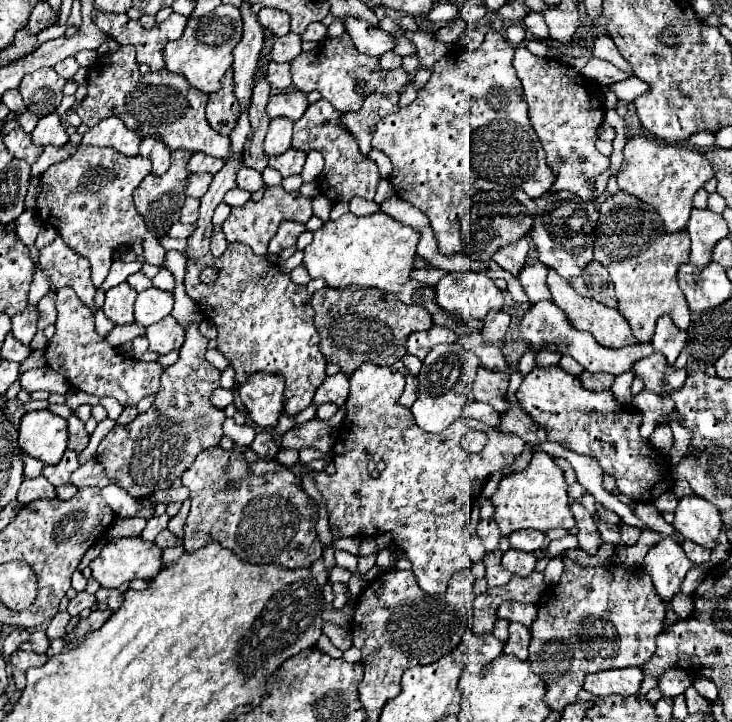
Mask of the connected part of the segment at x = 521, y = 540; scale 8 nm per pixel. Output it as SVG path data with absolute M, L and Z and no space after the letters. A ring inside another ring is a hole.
M540 530L512 532L508 538L516 550L524 550L524 552L536 552L546 544L546 532L540 532Z

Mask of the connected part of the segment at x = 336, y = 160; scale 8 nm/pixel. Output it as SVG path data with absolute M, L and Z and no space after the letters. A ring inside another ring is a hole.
M318 100L310 104L300 120L294 122L294 140L292 146L298 150L318 150L324 156L324 170L318 176L320 192L330 198L332 202L350 202L354 196L360 196L364 200L372 200L376 186L378 186L378 168L374 160L364 156L358 148L358 142L354 136L350 136L350 130L346 130L340 122L342 112L338 112L328 100Z

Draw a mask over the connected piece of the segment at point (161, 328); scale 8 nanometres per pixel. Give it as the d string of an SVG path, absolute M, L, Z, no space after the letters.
M166 316L160 322L146 328L146 338L150 342L150 350L158 352L158 354L166 354L174 348L180 348L184 342L184 334L186 332L172 316Z

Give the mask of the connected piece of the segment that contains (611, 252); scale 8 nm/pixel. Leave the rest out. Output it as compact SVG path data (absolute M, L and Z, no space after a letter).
M616 192L598 208L600 220L596 228L594 260L598 260L614 282L614 292L618 300L618 312L628 320L638 342L650 342L654 334L656 320L660 316L670 316L680 330L690 326L690 310L686 298L676 282L678 266L688 262L690 238L682 230L678 234L666 234L662 228L662 218L654 208L640 204L634 196Z

